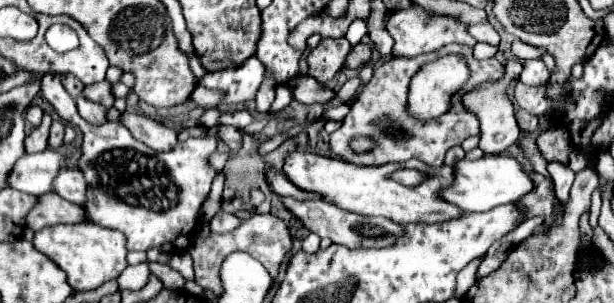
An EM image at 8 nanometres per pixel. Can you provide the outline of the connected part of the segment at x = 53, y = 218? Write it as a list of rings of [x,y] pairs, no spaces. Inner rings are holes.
[[[56,193],[40,195],[38,207],[34,207],[34,211],[30,211],[30,217],[26,217],[28,227],[34,231],[60,223],[82,223],[82,221],[86,221],[86,209],[82,205],[74,205],[62,199]]]

